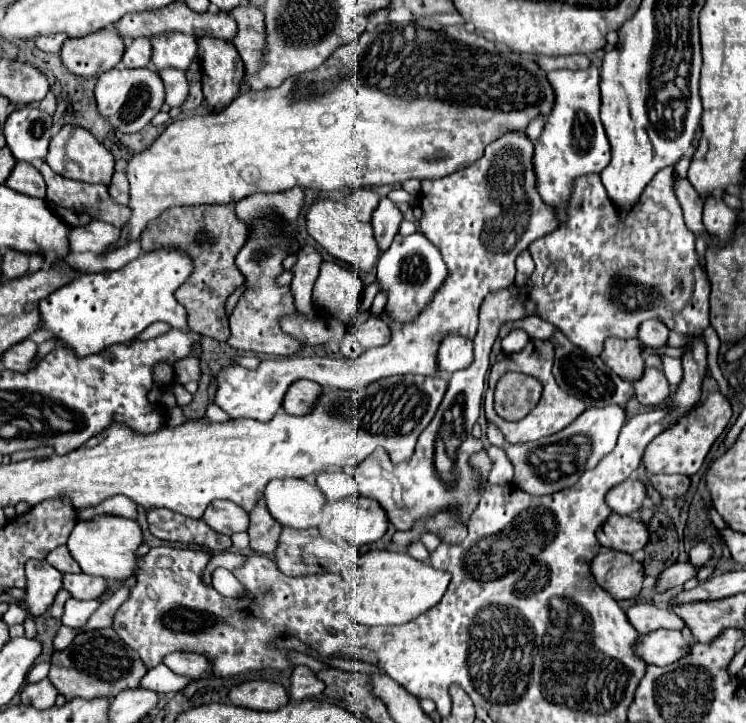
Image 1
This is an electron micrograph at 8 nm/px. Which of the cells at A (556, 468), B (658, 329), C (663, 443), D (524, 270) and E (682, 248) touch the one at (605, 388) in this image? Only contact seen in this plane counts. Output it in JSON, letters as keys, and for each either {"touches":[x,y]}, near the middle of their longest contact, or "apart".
{"A":{"touches":[605,405]},"B":"apart","C":"apart","D":"apart","E":{"touches":[576,344]}}

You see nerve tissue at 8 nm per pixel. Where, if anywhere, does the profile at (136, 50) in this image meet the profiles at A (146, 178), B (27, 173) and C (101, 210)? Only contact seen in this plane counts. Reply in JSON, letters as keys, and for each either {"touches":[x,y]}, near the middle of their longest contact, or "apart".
{"A":"apart","B":"apart","C":"apart"}

